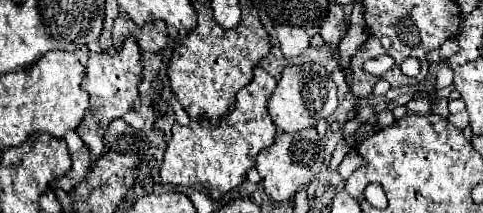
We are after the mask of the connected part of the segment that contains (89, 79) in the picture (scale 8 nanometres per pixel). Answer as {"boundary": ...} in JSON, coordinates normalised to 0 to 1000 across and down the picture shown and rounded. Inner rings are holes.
{"boundary":[[[263,174],[255,192],[251,239],[242,239],[238,258],[226,258],[217,239],[184,258],[184,286],[176,315],[172,418],[188,455],[188,474],[184,474],[188,502],[184,502],[180,540],[172,549],[172,568],[164,577],[164,596],[155,606],[155,624],[176,662],[193,746],[201,746],[213,718],[213,615],[222,606],[230,559],[255,549],[263,521],[271,521],[288,455],[284,399],[292,380],[292,333],[296,333],[288,268],[292,268],[292,230],[288,230],[280,174]]]}

